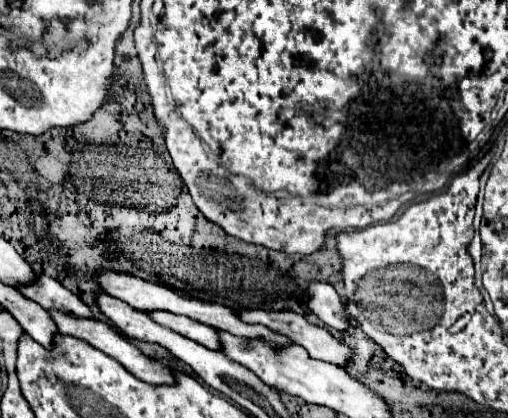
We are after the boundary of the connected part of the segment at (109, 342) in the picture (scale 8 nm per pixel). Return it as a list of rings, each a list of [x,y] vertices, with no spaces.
[[[51,313],[51,317],[57,321],[59,325],[59,331],[63,335],[71,335],[71,337],[77,337],[77,339],[83,339],[85,343],[89,343],[91,347],[103,351],[105,355],[113,357],[115,361],[119,361],[129,373],[133,373],[137,379],[145,381],[145,383],[151,383],[151,385],[175,385],[175,375],[169,367],[165,367],[163,363],[151,359],[151,357],[145,357],[135,345],[131,345],[115,327],[103,323],[103,321],[95,321],[95,319],[79,319],[79,317],[67,317],[63,313]]]

